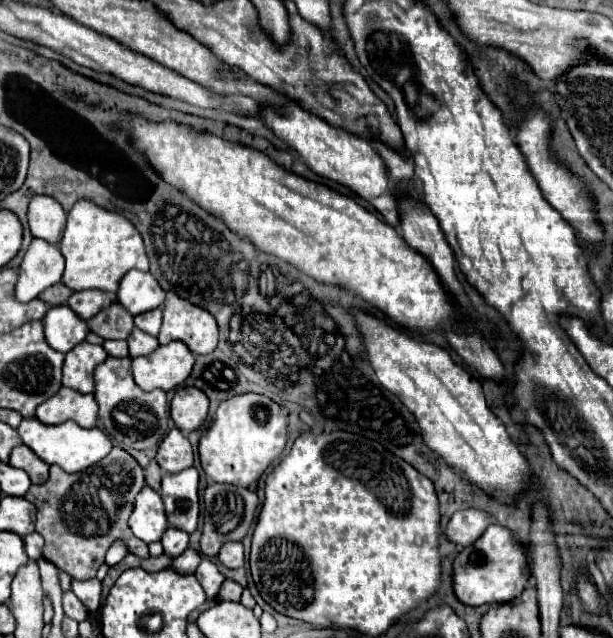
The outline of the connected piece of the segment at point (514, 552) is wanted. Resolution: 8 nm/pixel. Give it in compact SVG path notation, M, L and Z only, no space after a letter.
M492 523L472 545L464 547L456 555L452 565L452 581L454 595L468 607L480 607L486 603L508 603L518 597L530 581L524 549L520 547L520 543L512 541L512 533L508 529Z

